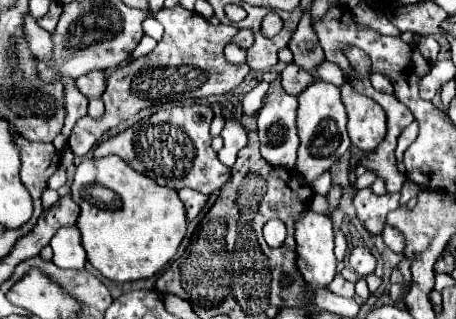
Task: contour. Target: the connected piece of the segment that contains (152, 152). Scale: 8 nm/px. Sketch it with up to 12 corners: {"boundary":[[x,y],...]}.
{"boundary":[[208,105],[140,119],[102,141],[118,155],[176,191],[210,195],[230,181],[210,147]]}

